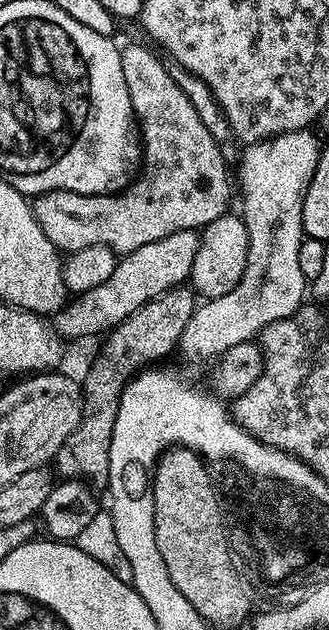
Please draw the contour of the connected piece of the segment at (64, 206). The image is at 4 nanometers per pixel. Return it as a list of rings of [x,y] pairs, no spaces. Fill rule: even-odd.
[[[124,44],[119,50],[121,72],[125,74],[125,87],[129,87],[129,99],[133,103],[143,147],[141,168],[135,180],[121,193],[77,195],[73,191],[49,191],[38,194],[30,202],[41,231],[45,231],[49,243],[53,243],[64,254],[81,251],[81,247],[98,245],[109,247],[117,255],[132,253],[137,251],[137,247],[145,247],[145,243],[173,235],[173,231],[201,231],[213,223],[213,219],[228,212],[233,181],[227,178],[223,149],[205,129],[185,92],[170,77],[168,66],[162,65],[155,55],[156,50],[151,49],[143,45]]]

